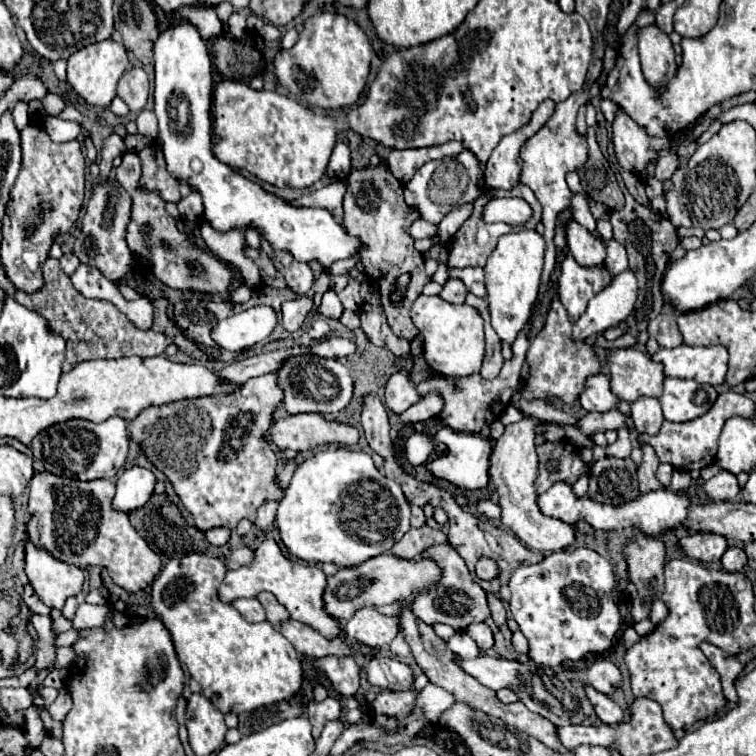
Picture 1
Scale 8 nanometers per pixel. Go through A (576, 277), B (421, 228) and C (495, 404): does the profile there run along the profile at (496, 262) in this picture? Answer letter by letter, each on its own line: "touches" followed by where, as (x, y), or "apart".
A: apart
B: apart
C: touches (518, 333)

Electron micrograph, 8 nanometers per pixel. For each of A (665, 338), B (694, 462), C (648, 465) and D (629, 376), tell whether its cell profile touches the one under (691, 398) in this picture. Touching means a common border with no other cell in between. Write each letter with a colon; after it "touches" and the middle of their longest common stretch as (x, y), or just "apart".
A: apart
B: touches (696, 417)
C: apart
D: touches (662, 386)

